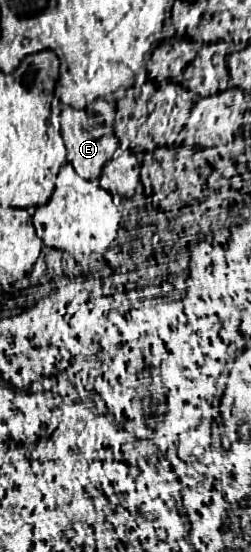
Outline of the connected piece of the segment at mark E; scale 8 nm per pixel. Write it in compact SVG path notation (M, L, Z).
M95 99L85 109L65 107L61 113L61 139L65 145L65 157L75 167L75 171L89 181L99 179L103 165L111 159L111 155L117 149L117 143L111 133L113 111L115 107L111 103L107 103L105 99Z

